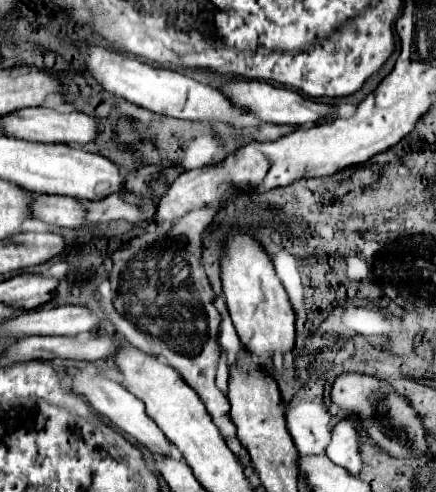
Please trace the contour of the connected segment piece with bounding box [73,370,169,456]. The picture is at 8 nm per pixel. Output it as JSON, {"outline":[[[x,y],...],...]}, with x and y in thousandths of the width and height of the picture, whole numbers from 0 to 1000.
{"outline":[[[181,752],[167,764],[167,797],[181,805],[195,805],[200,817],[241,850],[250,850],[278,878],[291,878],[296,886],[314,890],[319,902],[333,902],[351,923],[383,923],[388,927],[388,894],[374,886],[374,878],[365,874],[365,866],[337,846],[328,817],[305,805],[300,797],[291,797],[282,785],[273,785],[268,776],[232,764],[232,760],[195,760],[195,752]]]}

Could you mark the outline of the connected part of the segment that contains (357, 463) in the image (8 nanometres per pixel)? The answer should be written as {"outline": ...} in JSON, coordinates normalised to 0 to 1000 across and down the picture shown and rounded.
{"outline":[[[810,850],[778,858],[759,874],[759,898],[745,911],[755,935],[773,947],[791,951],[800,963],[823,963],[828,955],[828,927],[823,927],[823,862]]]}

